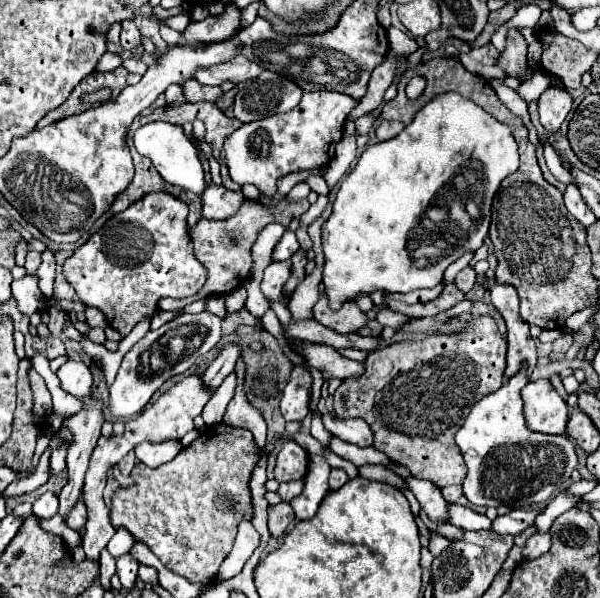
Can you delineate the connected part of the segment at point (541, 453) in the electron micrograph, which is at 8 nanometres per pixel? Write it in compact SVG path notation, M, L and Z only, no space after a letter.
M524 361L522 369L496 393L490 393L472 407L462 429L456 433L456 445L460 447L468 467L462 487L464 495L474 505L524 507L532 503L544 503L570 485L566 481L570 481L570 473L578 467L576 445L572 445L570 437L546 435L528 429L520 395L520 389L529 382L526 371L528 363Z

